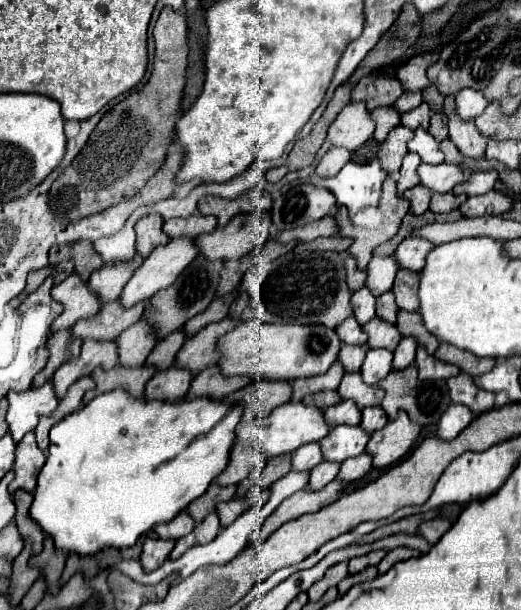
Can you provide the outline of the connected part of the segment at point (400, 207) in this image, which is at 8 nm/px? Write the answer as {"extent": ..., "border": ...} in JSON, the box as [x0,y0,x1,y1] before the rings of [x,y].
{"extent":[334,175,408,269],"border":[[[392,175],[386,177],[386,195],[382,195],[382,205],[384,205],[384,209],[382,209],[380,217],[370,217],[370,215],[364,217],[360,213],[358,213],[358,217],[350,217],[346,207],[338,207],[338,211],[334,213],[334,219],[338,221],[338,235],[352,239],[352,245],[346,249],[346,253],[350,253],[356,259],[358,269],[366,269],[366,265],[372,257],[372,249],[386,243],[388,239],[392,239],[400,227],[402,217],[408,213],[408,201],[396,195],[396,179]]]}

